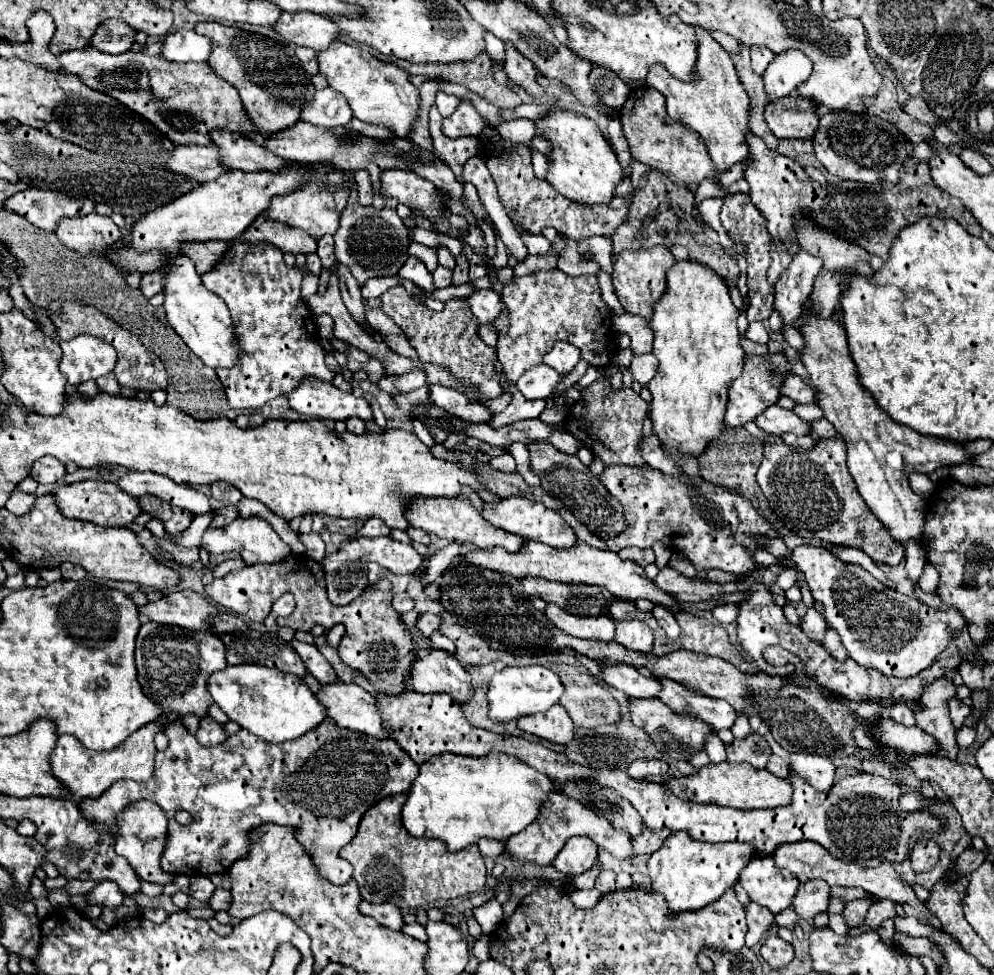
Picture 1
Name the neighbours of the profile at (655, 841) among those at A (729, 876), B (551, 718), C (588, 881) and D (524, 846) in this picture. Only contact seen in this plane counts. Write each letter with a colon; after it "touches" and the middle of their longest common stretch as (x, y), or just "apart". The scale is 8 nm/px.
A: touches (662, 844)
B: apart
C: apart
D: touches (631, 845)

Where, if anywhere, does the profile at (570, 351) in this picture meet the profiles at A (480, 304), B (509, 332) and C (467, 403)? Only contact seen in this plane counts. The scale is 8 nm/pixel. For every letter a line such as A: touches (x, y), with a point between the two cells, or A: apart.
A: apart
B: touches (564, 341)
C: apart

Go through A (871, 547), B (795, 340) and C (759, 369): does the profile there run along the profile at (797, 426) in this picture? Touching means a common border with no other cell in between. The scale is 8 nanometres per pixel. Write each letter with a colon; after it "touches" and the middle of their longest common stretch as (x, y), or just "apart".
A: touches (766, 431)
B: apart
C: touches (763, 411)

